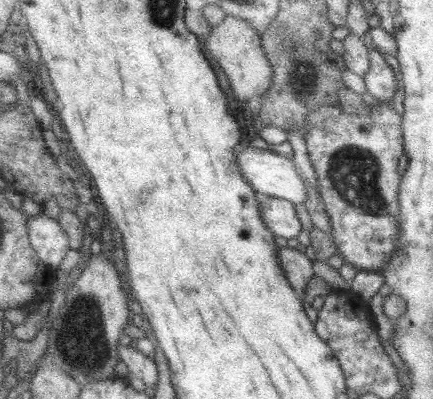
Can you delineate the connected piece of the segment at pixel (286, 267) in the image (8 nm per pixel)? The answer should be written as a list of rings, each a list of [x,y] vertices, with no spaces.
[[[290,247],[277,248],[275,255],[280,269],[284,271],[286,281],[289,282],[292,290],[300,297],[304,292],[307,281],[314,277],[312,261],[306,258],[304,253]]]

